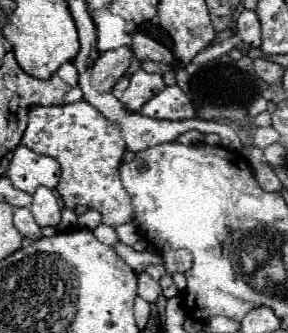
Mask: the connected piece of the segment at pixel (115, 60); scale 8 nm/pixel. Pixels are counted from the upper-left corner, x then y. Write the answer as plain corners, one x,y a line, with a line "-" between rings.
122,46
98,56
92,66
92,84
98,92
112,92
114,84
126,74
132,60
130,48

